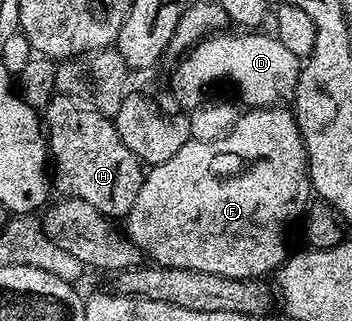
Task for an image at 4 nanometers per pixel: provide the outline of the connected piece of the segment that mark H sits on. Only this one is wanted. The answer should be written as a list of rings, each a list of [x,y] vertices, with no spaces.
[[[58,93],[42,108],[42,123],[46,128],[46,146],[54,164],[55,190],[57,187],[61,196],[94,205],[94,209],[103,215],[127,216],[134,201],[138,201],[138,189],[142,189],[146,171],[140,158],[130,153],[126,141],[118,137],[115,122],[74,96]]]

